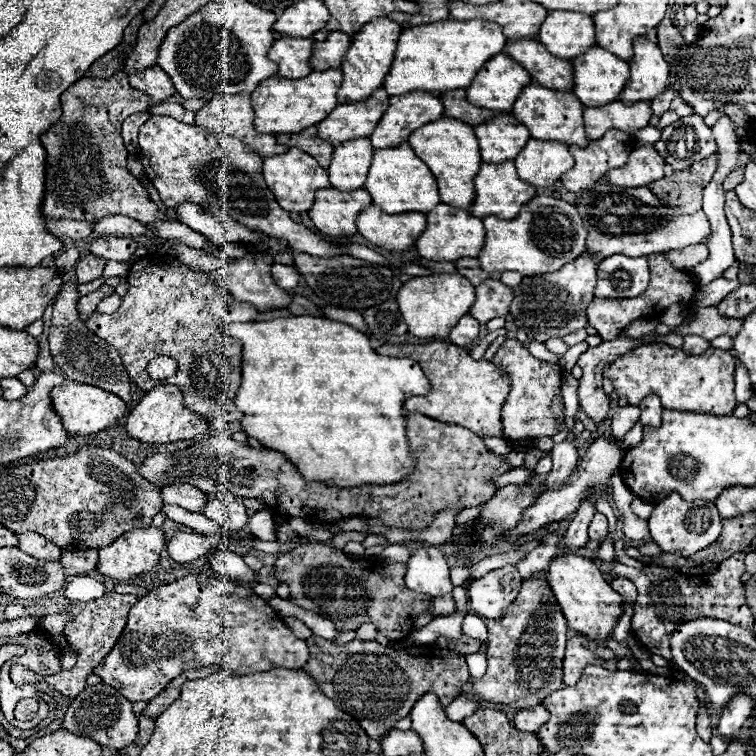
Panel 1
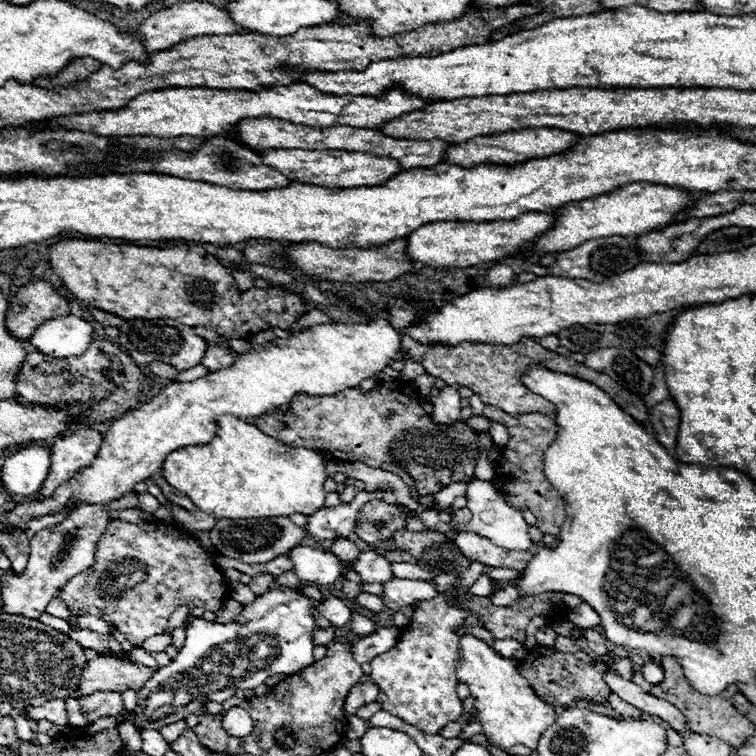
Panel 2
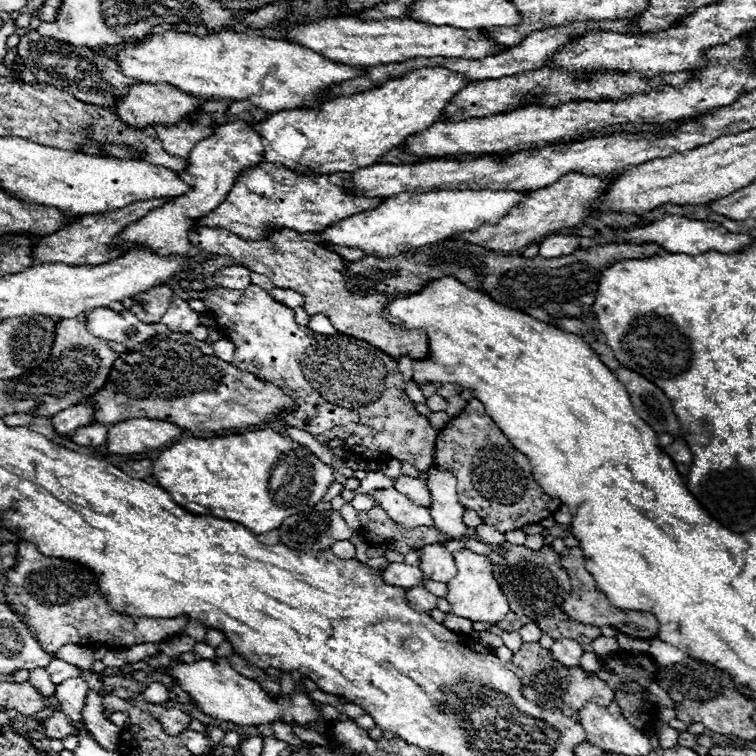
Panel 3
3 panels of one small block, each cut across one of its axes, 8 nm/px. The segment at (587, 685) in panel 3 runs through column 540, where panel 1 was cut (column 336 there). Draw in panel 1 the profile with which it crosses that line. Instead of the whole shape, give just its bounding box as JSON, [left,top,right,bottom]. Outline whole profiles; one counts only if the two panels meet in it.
[302,636,470,740]

